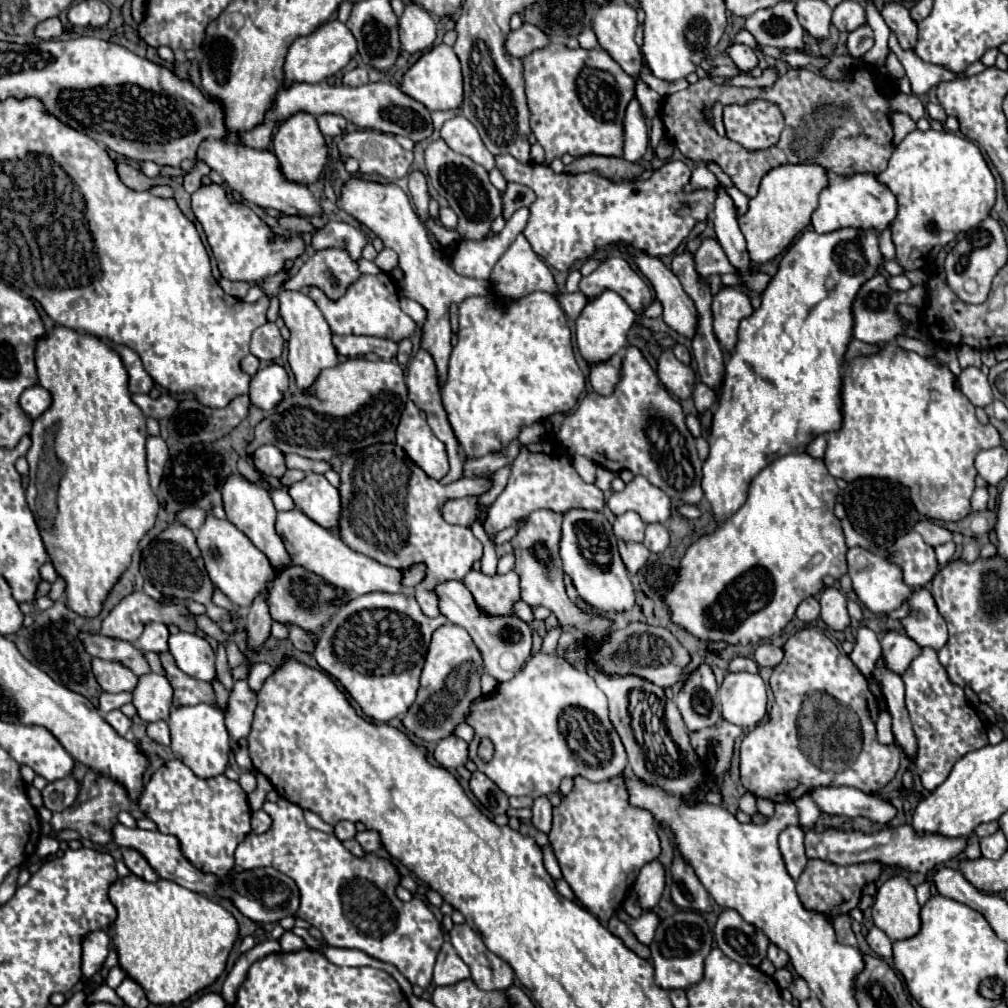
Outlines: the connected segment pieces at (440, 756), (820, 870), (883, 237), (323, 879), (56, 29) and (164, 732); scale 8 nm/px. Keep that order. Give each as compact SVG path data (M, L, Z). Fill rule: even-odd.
M452 734L438 742L434 758L444 768L458 768L468 762L468 742Z
M810 858L804 872L796 880L796 890L806 910L824 914L828 918L836 918L840 914L848 914L852 908L858 906L862 890L866 884L876 882L880 878L882 864L868 862L868 864L852 864L852 866L838 866L832 862L824 862L818 858Z
M889 226L879 235L879 248L886 260L895 260L895 246L891 238L891 227Z
M284 798L278 802L266 802L264 812L272 818L270 830L244 838L244 842L240 842L236 848L236 864L244 870L252 870L252 866L272 866L282 874L288 874L300 890L298 918L304 918L314 928L318 928L330 946L362 950L376 960L394 964L410 980L410 984L428 988L432 982L432 968L444 938L438 920L420 898L412 898L410 902L398 900L396 886L400 884L400 874L396 866L376 854L364 854L362 858L354 856L334 834L324 834L310 828L302 818L302 808Z
M48 18L48 20L40 22L40 24L34 28L34 36L42 38L42 40L58 38L62 32L64 32L64 28L62 28L62 24L60 24L58 18Z
M164 720L148 724L148 736L150 736L154 742L162 744L162 746L170 746L170 730L168 730L168 724L166 724Z

